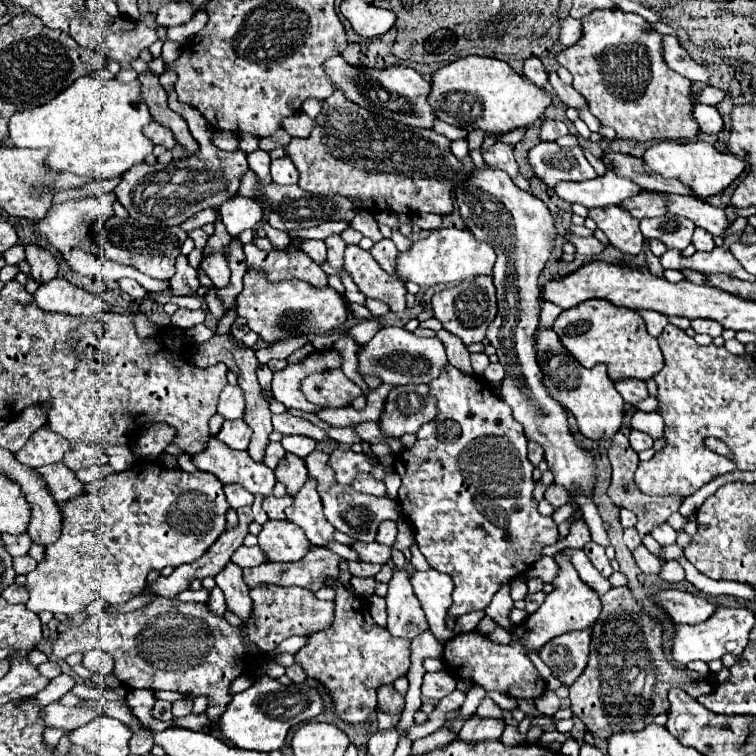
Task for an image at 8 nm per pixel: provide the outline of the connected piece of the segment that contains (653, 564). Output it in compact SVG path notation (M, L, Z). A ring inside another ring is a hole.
M639 545L639 549L633 553L633 557L635 557L635 561L637 561L637 567L639 567L643 573L653 575L653 577L657 577L657 575L661 573L663 563L661 563L655 555L651 555L645 545Z

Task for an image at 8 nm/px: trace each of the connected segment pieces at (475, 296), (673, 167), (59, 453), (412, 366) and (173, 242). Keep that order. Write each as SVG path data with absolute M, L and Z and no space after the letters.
M481 275L467 283L439 291L431 299L431 307L435 317L443 323L443 329L457 335L463 341L463 345L469 347L471 343L479 343L485 339L489 321L493 321L493 317L497 315L497 297L495 297L493 279L489 275Z
M661 141L651 145L643 155L643 163L649 165L655 173L661 173L663 177L673 177L679 181L685 181L685 185L691 185L693 193L697 197L707 197L713 193L721 193L725 187L729 187L745 169L745 161L735 157L733 153L721 153L711 143L695 141L695 143L675 143L675 141Z
M45 425L33 433L33 437L29 439L29 443L15 453L15 457L23 463L23 465L31 465L31 467L43 467L43 465L51 465L51 463L59 463L63 459L63 453L69 449L69 443L55 435L53 431L49 431Z
M383 327L381 331L375 333L375 337L369 343L359 345L357 351L357 373L361 377L377 375L383 383L389 385L429 383L439 375L439 371L445 365L447 365L445 347L437 337L423 339L403 327Z
M113 215L109 221L97 221L91 229L91 239L95 241L95 245L101 249L101 253L111 259L117 261L121 265L131 265L137 271L153 277L153 279L163 279L169 281L175 273L175 259L181 253L181 245L187 239L187 233L177 229L169 229L169 227L153 227L153 225L143 225L131 217L123 219Z

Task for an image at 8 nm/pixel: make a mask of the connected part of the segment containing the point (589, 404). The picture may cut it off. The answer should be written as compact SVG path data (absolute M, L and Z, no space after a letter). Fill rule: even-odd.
M537 329L535 349L537 363L543 371L543 385L557 403L561 403L575 415L579 431L593 441L613 437L621 427L625 401L621 399L613 381L609 379L607 367L603 363L595 365L593 369L585 369L583 365L579 365L579 361L561 345L561 339L553 329Z

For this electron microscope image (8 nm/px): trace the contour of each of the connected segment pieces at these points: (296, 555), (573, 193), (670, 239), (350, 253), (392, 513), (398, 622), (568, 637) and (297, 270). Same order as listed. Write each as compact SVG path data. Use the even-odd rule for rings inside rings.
M287 519L267 521L257 539L259 539L259 549L265 553L269 561L287 561L285 551L289 551L289 561L299 561L311 547L301 527L293 525Z
M607 171L603 177L595 177L581 183L561 181L561 185L555 185L553 191L557 193L559 199L567 203L579 203L593 209L593 207L617 205L619 201L633 197L637 191L641 191L641 187L629 179L617 177L615 171Z
M673 213L641 221L641 233L645 239L659 239L669 249L681 249L681 251L691 243L693 229L695 229L693 221L677 217Z
M347 245L345 269L367 297L387 303L393 311L405 309L405 283L397 277L389 277L389 273L385 273L379 263L373 261L369 251L361 249L359 245Z
M317 449L313 453L309 453L309 457L305 457L309 477L315 477L319 481L317 489L319 489L321 499L323 499L325 517L329 519L329 523L337 531L347 533L349 537L355 537L359 541L375 541L379 523L385 521L385 519L399 519L401 517L401 505L393 499L387 499L387 497L373 497L373 495L367 495L367 493L357 493L355 489L341 487L333 479L333 471L327 467L327 459L329 459L329 455L323 453L323 451L317 451Z
M393 561L389 565L393 569L393 577L389 581L389 591L385 597L389 611L387 629L393 637L415 639L421 631L427 629L425 613L413 593L413 585L409 581L409 573L405 571L405 567L399 569Z
M591 627L555 637L539 651L539 657L559 681L571 685L585 671L589 661L589 647Z
M253 243L243 245L247 267L253 271L263 271L269 281L283 279L301 279L315 287L327 285L327 275L323 269L303 251L287 253L287 251L261 251Z

